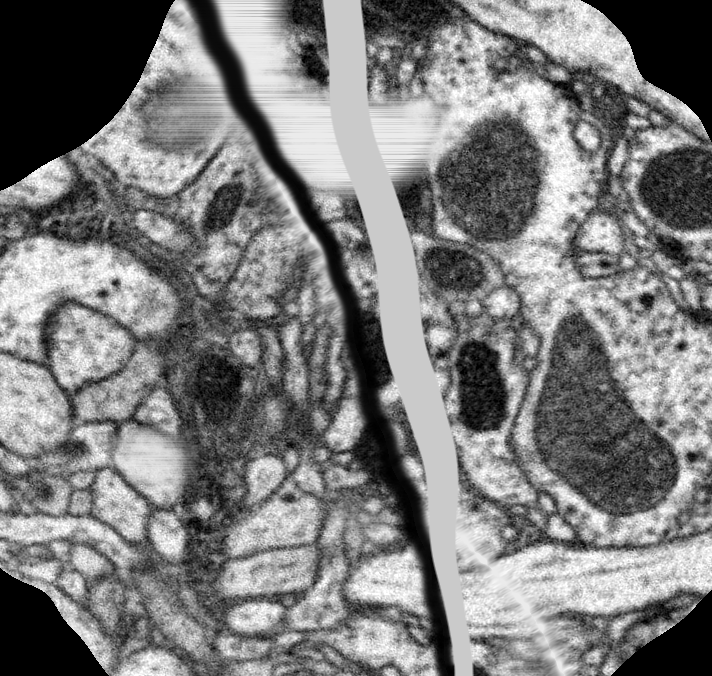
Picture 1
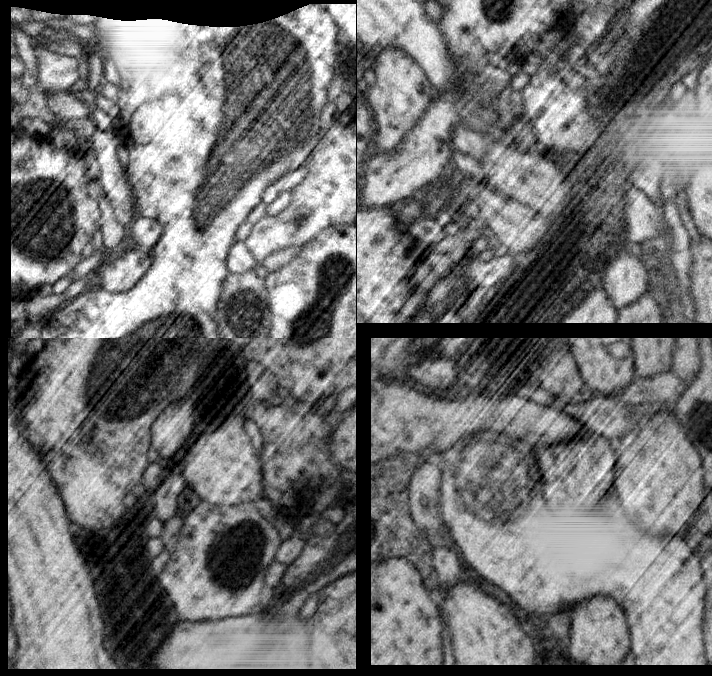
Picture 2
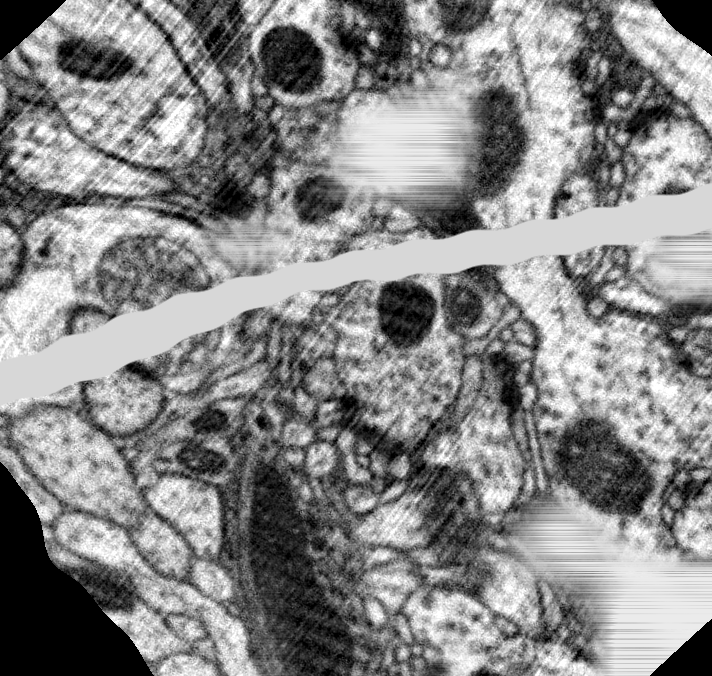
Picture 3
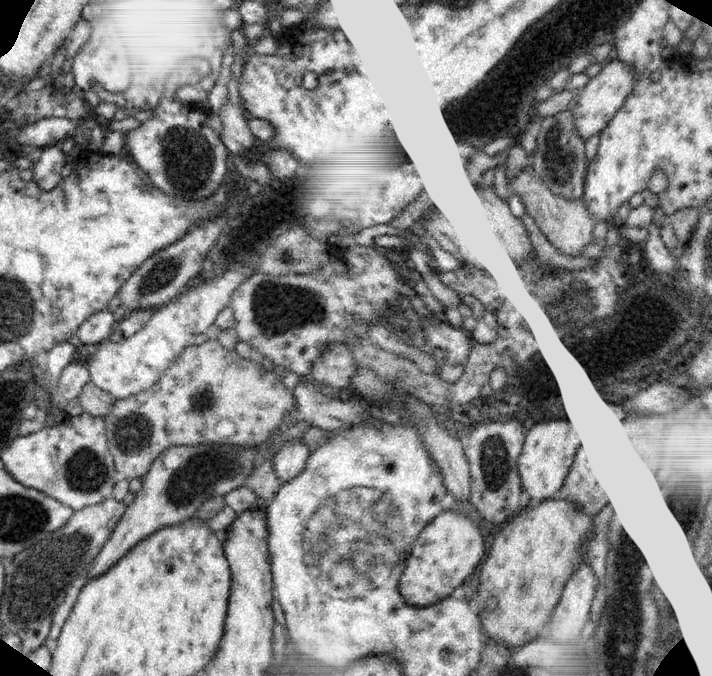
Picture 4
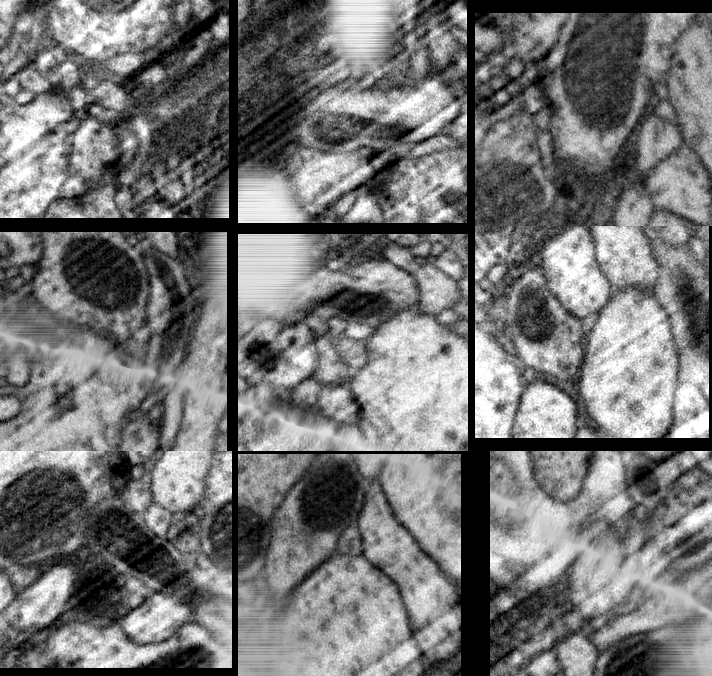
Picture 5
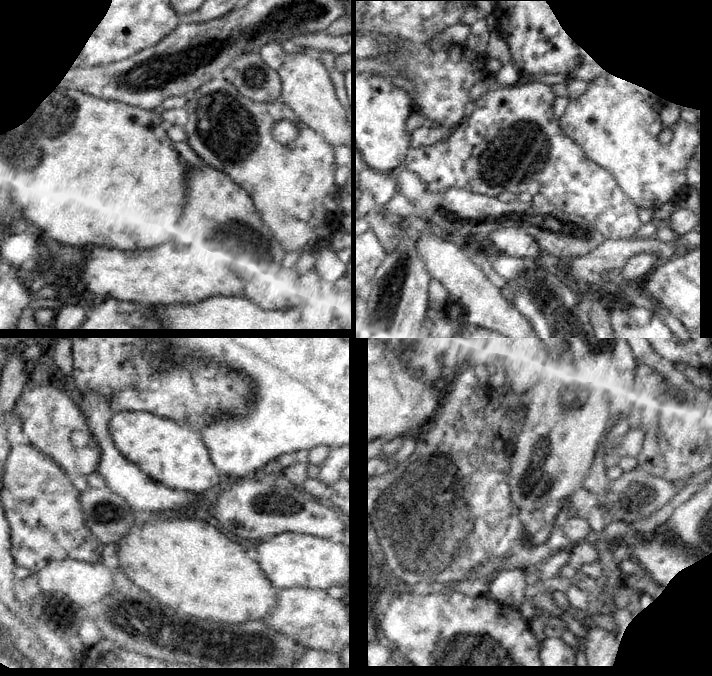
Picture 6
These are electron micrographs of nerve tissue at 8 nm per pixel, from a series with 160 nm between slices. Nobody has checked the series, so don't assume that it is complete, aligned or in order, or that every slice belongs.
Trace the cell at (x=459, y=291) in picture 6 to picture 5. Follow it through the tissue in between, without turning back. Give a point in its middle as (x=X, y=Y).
(x=178, y=482)

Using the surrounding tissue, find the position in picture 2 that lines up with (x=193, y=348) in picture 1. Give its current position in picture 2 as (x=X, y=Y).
(x=488, y=426)

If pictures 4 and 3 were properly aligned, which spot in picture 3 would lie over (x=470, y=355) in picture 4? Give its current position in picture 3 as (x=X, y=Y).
(x=320, y=467)

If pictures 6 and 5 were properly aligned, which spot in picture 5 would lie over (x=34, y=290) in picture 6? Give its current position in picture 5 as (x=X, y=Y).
(x=498, y=642)

